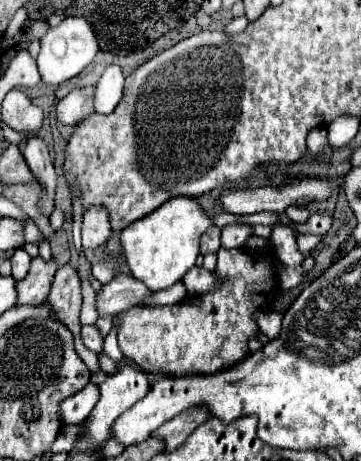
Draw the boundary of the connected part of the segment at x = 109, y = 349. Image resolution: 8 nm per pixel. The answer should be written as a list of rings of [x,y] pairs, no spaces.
[[[114,330],[106,336],[104,346],[102,346],[102,352],[104,352],[108,358],[112,358],[114,362],[120,362],[120,360],[124,358],[124,354],[122,354],[120,348],[118,348],[118,342],[116,342],[116,334],[114,334]]]

